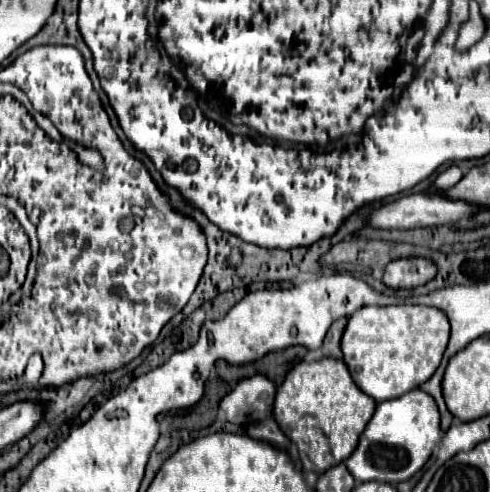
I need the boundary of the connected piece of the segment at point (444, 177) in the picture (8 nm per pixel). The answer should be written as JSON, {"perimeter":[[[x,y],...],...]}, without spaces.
{"perimeter":[[[449,167],[447,171],[443,171],[437,181],[435,181],[435,187],[437,189],[451,189],[453,185],[457,185],[457,181],[461,179],[461,169],[459,167]]]}

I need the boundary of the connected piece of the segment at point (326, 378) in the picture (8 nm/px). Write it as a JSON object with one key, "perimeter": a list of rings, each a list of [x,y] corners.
{"perimeter":[[[323,357],[319,361],[299,363],[287,373],[283,385],[277,389],[273,417],[281,431],[297,445],[303,471],[325,473],[355,451],[375,407],[377,401],[355,385],[345,361]]]}

